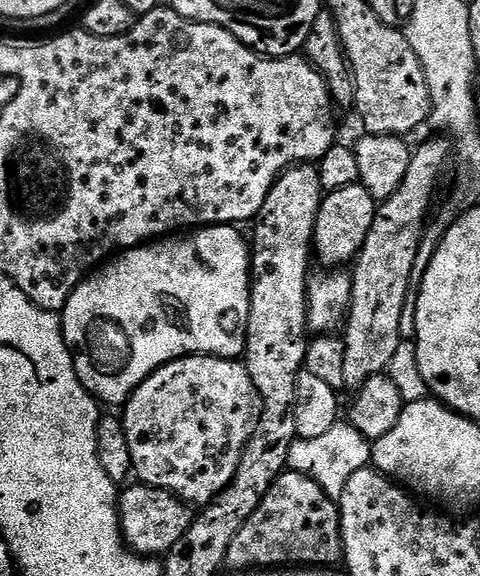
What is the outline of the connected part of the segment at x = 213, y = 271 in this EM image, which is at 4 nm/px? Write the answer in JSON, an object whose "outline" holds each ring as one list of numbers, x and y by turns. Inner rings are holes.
{"outline":[[217,224,215,226,201,226,187,234,172,234,167,238,157,238,146,244,137,244,135,248,123,249,119,254,113,255,103,266,97,267,80,284,66,302,62,313,62,327,64,340,72,352,74,370,82,382,82,386,97,401,105,400,108,404,123,405,128,395,133,392,151,372,156,372,163,364,178,360,181,356,195,354,197,356,223,356,225,358,240,358,244,355,244,335,248,329,248,315,250,314,250,244,240,233,239,227,230,224]]}

